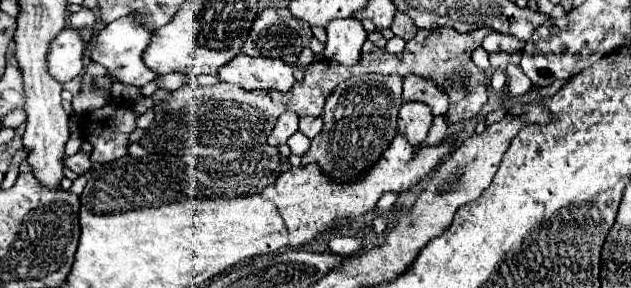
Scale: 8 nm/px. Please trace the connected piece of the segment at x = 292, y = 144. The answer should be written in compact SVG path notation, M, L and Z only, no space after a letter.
M298 131L296 135L292 135L286 143L288 143L290 151L292 151L294 155L300 155L300 157L310 149L310 139L308 139L308 137L304 137L300 131Z

